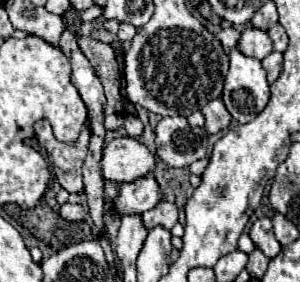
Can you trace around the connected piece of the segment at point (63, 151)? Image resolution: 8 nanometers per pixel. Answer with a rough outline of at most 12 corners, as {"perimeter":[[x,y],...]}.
{"perimeter":[[47,121],[35,137],[47,151],[61,187],[83,191],[81,167],[87,155],[89,123],[79,143],[59,143]]}

